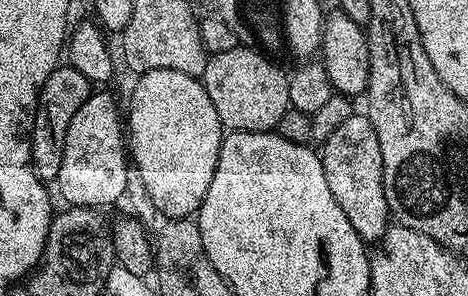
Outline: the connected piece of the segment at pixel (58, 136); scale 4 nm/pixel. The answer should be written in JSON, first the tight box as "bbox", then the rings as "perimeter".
{"bbox":[30,63,92,183],"perimeter":[[[68,63],[59,64],[52,75],[44,79],[44,87],[38,91],[34,132],[30,135],[30,162],[34,164],[36,175],[44,183],[57,182],[60,159],[64,159],[64,135],[68,135],[68,123],[72,123],[72,115],[80,111],[91,92],[92,82]]]}

